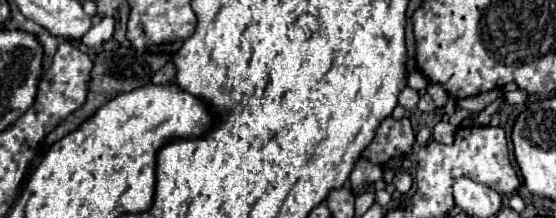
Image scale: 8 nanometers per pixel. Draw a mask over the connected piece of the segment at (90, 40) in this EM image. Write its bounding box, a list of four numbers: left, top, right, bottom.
[81,17,115,47]

